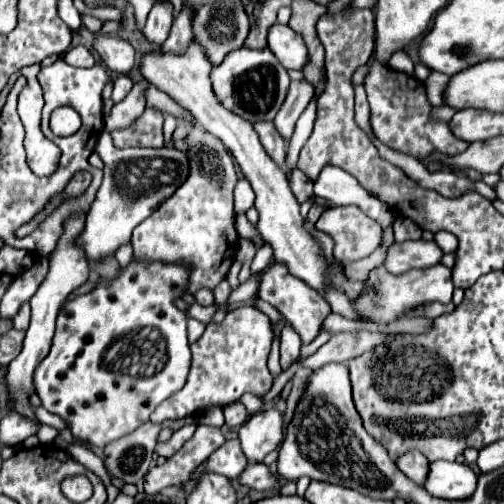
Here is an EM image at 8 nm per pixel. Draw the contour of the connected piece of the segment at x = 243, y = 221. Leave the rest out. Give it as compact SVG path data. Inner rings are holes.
M240 214L235 219L235 227L240 237L252 240L257 247L264 244L264 239L261 234L256 230L245 214Z

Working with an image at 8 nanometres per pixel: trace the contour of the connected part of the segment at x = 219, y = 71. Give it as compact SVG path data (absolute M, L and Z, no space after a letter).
M240 48L236 52L230 52L222 60L222 64L212 68L210 82L212 90L216 92L216 98L224 104L224 108L236 112L238 116L252 124L260 120L274 120L290 86L286 68L276 60L276 56L268 48L264 50Z

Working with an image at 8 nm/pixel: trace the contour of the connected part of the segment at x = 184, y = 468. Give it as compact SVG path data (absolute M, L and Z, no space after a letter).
M198 424L194 436L172 458L168 458L162 466L150 468L148 476L144 478L146 494L158 494L168 486L190 480L196 468L224 442L226 440L220 428Z

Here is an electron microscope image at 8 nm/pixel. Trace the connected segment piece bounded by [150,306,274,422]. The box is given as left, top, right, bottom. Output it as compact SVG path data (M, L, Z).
M240 306L230 310L220 324L208 324L200 340L196 340L192 350L192 368L188 380L176 396L170 396L156 408L150 416L152 422L162 422L168 418L184 418L192 416L198 410L206 410L208 406L228 406L240 400L242 394L250 392L256 396L264 396L272 388L272 374L266 366L270 344L272 344L272 324L270 318L258 308Z

